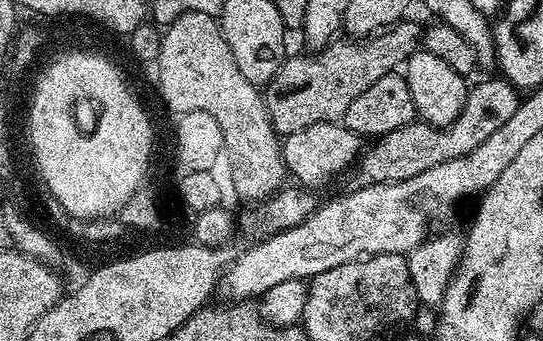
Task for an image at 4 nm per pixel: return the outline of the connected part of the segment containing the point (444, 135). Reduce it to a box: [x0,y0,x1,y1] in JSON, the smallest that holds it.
[354,75,521,185]

